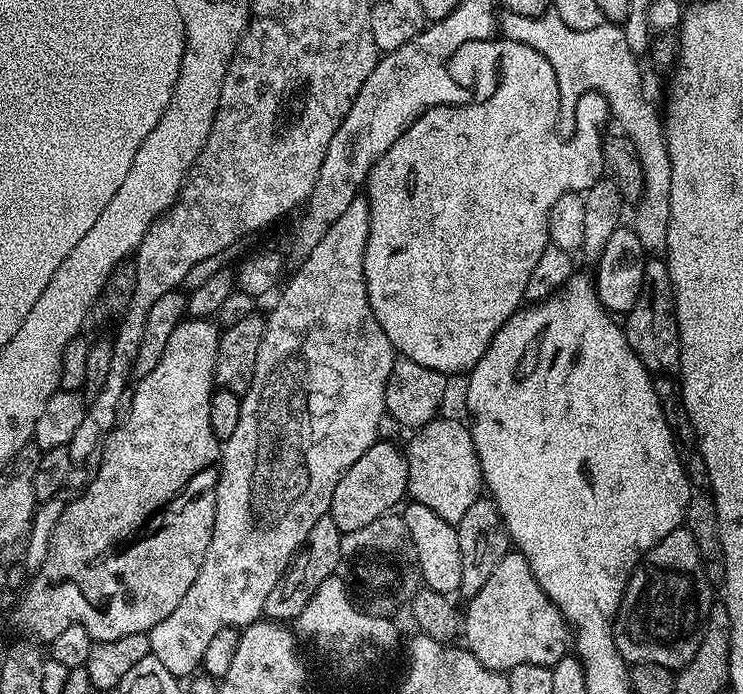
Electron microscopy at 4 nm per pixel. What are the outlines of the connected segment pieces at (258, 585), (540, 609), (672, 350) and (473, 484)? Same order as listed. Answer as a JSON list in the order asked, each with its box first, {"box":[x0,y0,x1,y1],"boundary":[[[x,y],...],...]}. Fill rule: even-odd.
[{"box":[147,198,394,678],"boundary":[[[357,198],[354,202],[350,202],[350,207],[326,230],[326,234],[322,234],[322,242],[318,242],[318,246],[310,250],[308,257],[297,267],[300,269],[293,274],[292,281],[288,285],[287,283],[283,285],[284,293],[281,294],[280,301],[273,306],[272,313],[267,313],[262,346],[258,346],[258,362],[254,366],[254,378],[240,402],[242,414],[238,418],[238,426],[234,429],[234,434],[230,434],[230,438],[222,444],[222,455],[218,461],[220,481],[215,481],[214,484],[216,490],[214,530],[210,538],[210,546],[206,546],[206,558],[202,562],[202,570],[198,570],[198,578],[194,578],[194,586],[186,590],[186,598],[178,602],[174,614],[158,622],[158,626],[154,626],[152,631],[147,633],[151,655],[156,656],[158,662],[162,662],[162,666],[166,666],[166,670],[170,670],[170,674],[174,674],[177,678],[191,677],[201,667],[202,654],[206,654],[206,646],[214,639],[214,634],[218,634],[218,630],[223,628],[243,630],[264,616],[266,598],[270,595],[270,590],[274,590],[280,577],[288,571],[296,553],[304,547],[304,541],[308,539],[310,530],[314,530],[314,522],[318,522],[318,518],[329,515],[328,507],[332,501],[334,486],[338,486],[342,474],[346,474],[346,470],[350,470],[350,466],[354,466],[354,462],[358,462],[358,458],[362,458],[362,454],[366,454],[366,450],[370,450],[370,446],[377,443],[378,418],[386,414],[384,387],[390,378],[394,349],[390,338],[386,338],[382,326],[378,326],[378,318],[374,318],[374,310],[368,304],[368,291],[364,281],[364,247],[368,241],[369,230],[368,201]]]},{"box":[462,550,570,673],"boundary":[[[509,550],[502,562],[494,566],[486,586],[467,601],[468,612],[462,616],[462,636],[469,652],[495,672],[507,673],[508,669],[523,664],[552,666],[570,652],[568,621],[558,606],[538,586],[538,578],[530,570],[530,562],[521,552]]]},{"box":[623,258,680,374],"boundary":[[[660,258],[644,261],[640,297],[623,321],[624,337],[630,342],[634,354],[652,374],[676,374],[680,370],[680,331],[676,321],[676,299],[672,293],[670,270]]]},{"box":[406,418,484,525],"boundary":[[[437,418],[431,420],[415,433],[416,436],[406,447],[408,458],[408,491],[407,495],[415,503],[422,506],[430,506],[438,518],[442,518],[448,524],[455,525],[474,506],[476,500],[481,499],[482,489],[484,488],[484,475],[478,462],[477,448],[472,441],[472,429],[467,423],[460,420],[443,420]]]}]

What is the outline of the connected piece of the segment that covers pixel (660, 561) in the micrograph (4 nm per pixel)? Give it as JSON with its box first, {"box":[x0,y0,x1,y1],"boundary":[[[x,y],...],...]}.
{"box":[611,527,714,670],"boundary":[[[687,527],[675,528],[662,542],[653,546],[646,557],[647,563],[664,572],[632,573],[620,608],[612,621],[611,643],[620,651],[620,656],[629,665],[654,662],[673,670],[685,668],[698,654],[700,639],[704,637],[704,621],[714,603],[713,585],[708,583],[704,570],[692,572],[701,567],[700,551]]]}

